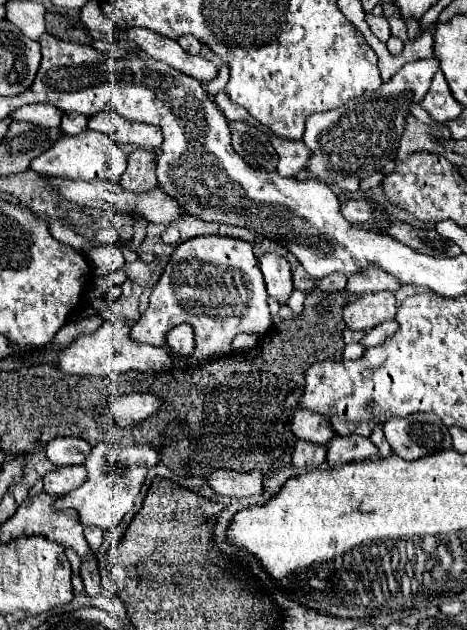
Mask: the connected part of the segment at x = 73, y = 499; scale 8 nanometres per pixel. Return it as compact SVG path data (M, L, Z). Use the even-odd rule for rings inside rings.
M98 443L94 445L92 453L88 455L84 467L88 469L88 479L84 481L82 487L74 489L72 493L68 493L66 497L62 497L56 507L58 509L66 509L66 507L72 507L80 513L80 519L84 525L96 525L96 527L102 527L102 529L112 529L116 525L120 525L122 517L132 509L134 505L134 499L136 495L140 493L142 489L142 483L144 483L144 477L146 473L154 467L154 465L160 465L162 457L158 457L158 451L152 447L152 445L120 445L120 443Z

